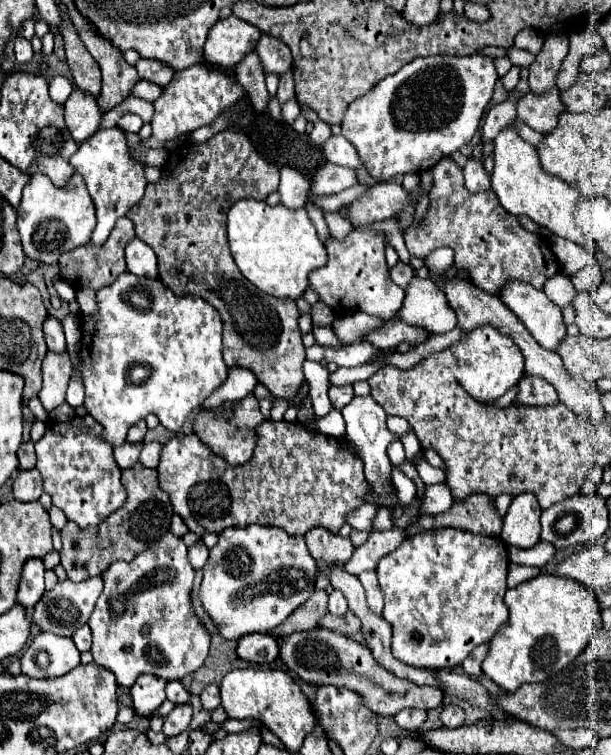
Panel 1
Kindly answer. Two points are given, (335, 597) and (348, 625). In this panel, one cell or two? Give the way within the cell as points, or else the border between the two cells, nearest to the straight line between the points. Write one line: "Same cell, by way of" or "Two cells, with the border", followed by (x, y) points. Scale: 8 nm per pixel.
Two cells, with the border (328, 612), (331, 613), (331, 615), (337, 617), (344, 617), (349, 611)

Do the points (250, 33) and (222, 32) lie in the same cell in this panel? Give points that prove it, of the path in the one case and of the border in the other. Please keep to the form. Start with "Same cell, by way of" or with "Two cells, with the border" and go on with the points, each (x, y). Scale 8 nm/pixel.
Same cell, by way of (236, 29)

